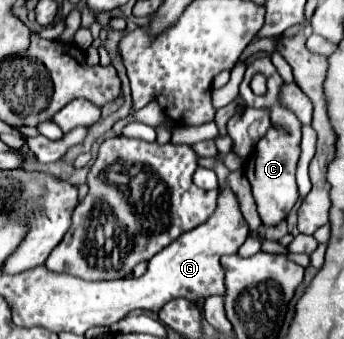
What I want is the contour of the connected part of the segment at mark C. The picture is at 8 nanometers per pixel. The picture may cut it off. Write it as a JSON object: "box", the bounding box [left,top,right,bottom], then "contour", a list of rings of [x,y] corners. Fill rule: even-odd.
{"box":[239,56,301,226],"contour":[[[263,56],[263,58],[253,60],[247,66],[245,78],[243,78],[241,86],[239,86],[239,96],[243,98],[247,108],[265,108],[265,110],[269,110],[271,124],[273,126],[281,126],[281,130],[277,130],[273,126],[271,126],[271,130],[267,130],[267,134],[257,142],[255,152],[251,154],[251,158],[243,166],[243,174],[247,176],[247,180],[251,182],[251,188],[253,188],[253,196],[255,196],[255,202],[257,202],[257,212],[261,216],[261,222],[267,224],[267,226],[275,226],[277,222],[281,222],[289,214],[289,210],[293,208],[293,204],[299,198],[297,184],[295,184],[295,168],[297,168],[299,152],[301,152],[301,148],[299,148],[299,144],[301,144],[301,122],[281,102],[283,84],[285,82],[279,76],[277,68],[273,66],[271,56]],[[255,72],[263,72],[267,76],[267,94],[265,96],[255,96],[251,92],[251,88],[249,88],[249,82],[251,82]]]}

